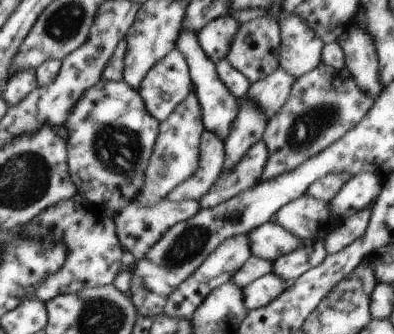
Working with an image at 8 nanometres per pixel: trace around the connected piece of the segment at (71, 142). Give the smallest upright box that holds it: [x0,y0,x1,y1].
[64,79,159,214]

